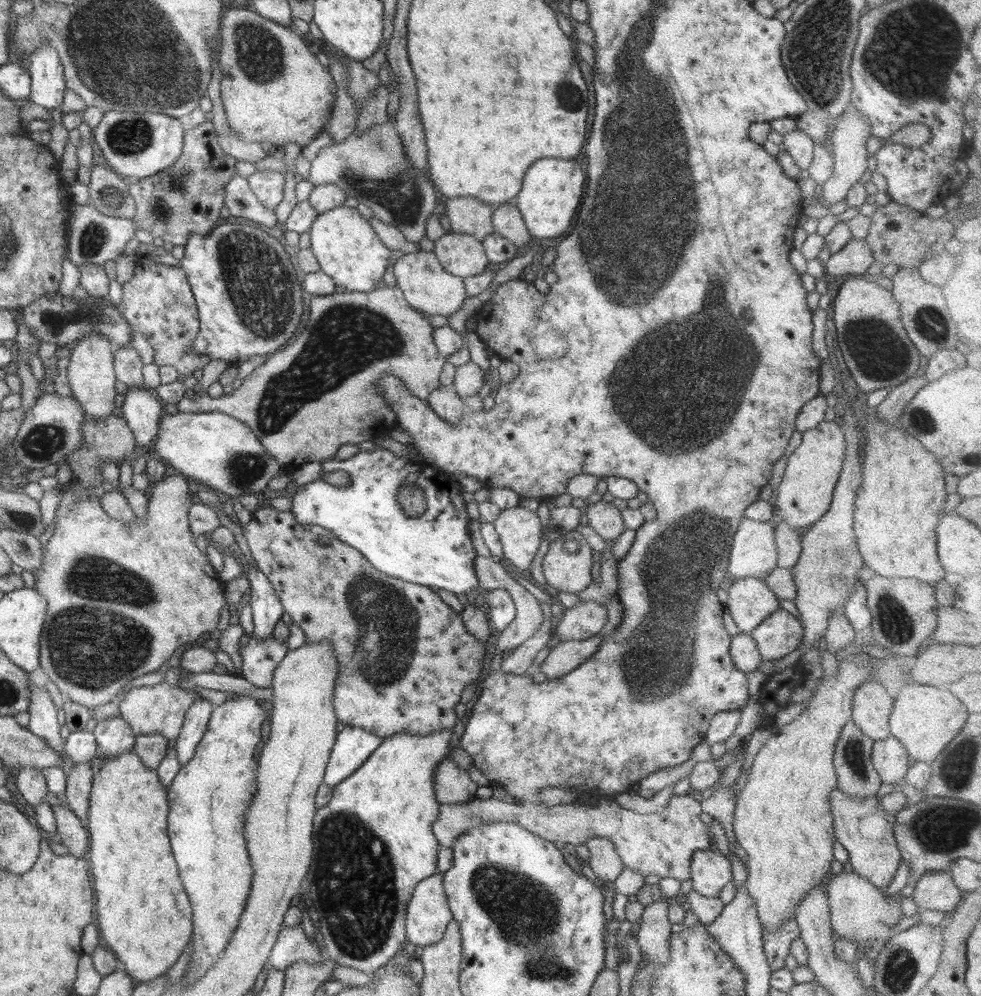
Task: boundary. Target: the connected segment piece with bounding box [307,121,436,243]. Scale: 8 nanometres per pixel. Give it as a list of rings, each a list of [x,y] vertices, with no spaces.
[[[387,121],[374,125],[361,134],[352,132],[346,140],[320,149],[317,157],[311,162],[310,174],[307,179],[314,186],[330,183],[339,186],[349,197],[356,198],[359,203],[370,207],[373,214],[384,224],[391,224],[399,228],[408,242],[420,243],[427,236],[426,220],[431,216],[434,206],[436,206],[434,186],[422,174],[422,171],[415,169],[407,157],[394,123]]]

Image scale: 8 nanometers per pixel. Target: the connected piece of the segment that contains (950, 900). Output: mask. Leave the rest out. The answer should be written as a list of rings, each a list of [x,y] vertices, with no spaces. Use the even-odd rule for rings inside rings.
[[[941,871],[925,872],[914,883],[914,886],[915,889],[913,891],[912,902],[914,902],[918,911],[922,911],[924,909],[940,910],[940,912],[944,912],[949,915],[957,908],[964,893],[956,886],[950,873]]]

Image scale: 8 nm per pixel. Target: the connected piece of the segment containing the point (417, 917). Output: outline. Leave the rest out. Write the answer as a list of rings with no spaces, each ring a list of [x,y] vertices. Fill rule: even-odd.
[[[436,872],[421,880],[406,907],[407,940],[422,949],[444,937],[452,911],[446,900],[443,873]]]

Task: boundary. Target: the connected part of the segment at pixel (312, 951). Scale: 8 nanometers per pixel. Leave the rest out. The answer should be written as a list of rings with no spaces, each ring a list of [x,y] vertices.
[[[300,925],[292,928],[283,926],[272,948],[268,965],[285,971],[296,962],[321,965],[324,957],[315,940],[311,942]]]

